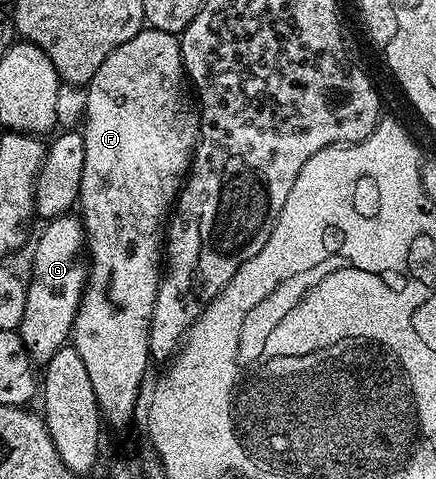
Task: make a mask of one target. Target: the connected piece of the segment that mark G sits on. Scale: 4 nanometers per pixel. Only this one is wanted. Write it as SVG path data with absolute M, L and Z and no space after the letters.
M79 214L59 215L56 219L47 220L43 224L44 232L36 243L36 252L32 255L32 280L27 280L26 313L22 313L22 321L18 328L20 340L26 345L28 355L37 365L48 363L58 349L69 342L72 326L80 308L80 298L84 296L84 286L88 283L88 260L86 258L86 240L84 237L84 220Z

